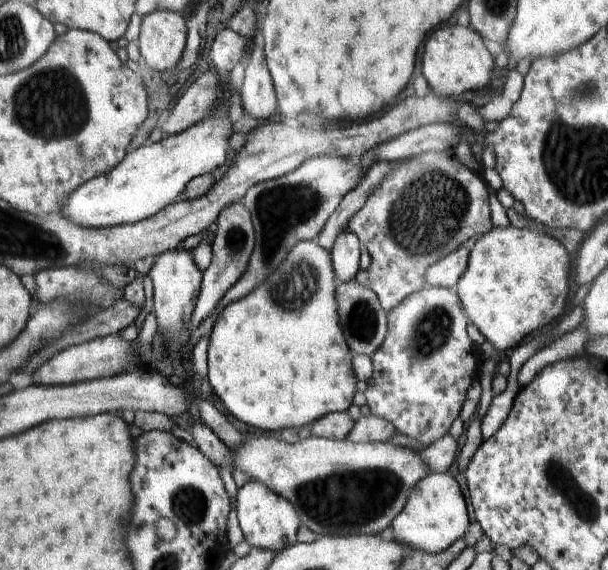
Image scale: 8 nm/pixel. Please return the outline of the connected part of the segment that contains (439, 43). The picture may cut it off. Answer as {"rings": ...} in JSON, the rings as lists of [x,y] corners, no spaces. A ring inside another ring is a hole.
{"rings":[[[467,22],[445,24],[433,30],[425,44],[422,73],[432,92],[441,97],[456,97],[469,90],[479,90],[500,79],[494,58],[485,47],[482,36]]]}

